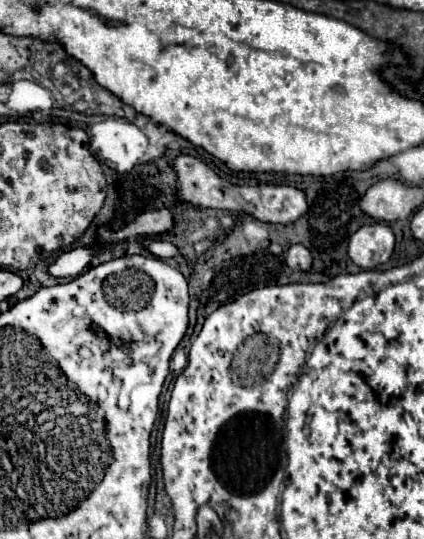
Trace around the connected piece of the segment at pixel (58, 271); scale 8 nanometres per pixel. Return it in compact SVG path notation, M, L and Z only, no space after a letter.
M71 248L59 252L57 260L49 266L49 274L55 278L69 278L69 276L79 276L87 264L91 262L93 248Z

